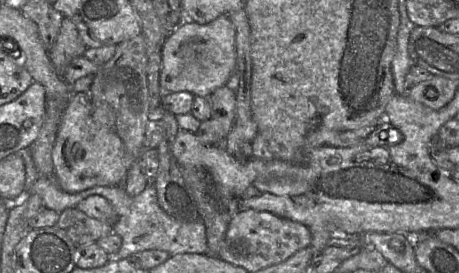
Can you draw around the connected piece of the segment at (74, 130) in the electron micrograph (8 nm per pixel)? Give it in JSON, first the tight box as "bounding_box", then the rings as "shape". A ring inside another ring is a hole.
{"bounding_box":[52,92,128,193],"shape":[[[73,92],[63,113],[52,150],[54,178],[62,190],[77,193],[95,186],[123,185],[128,169],[124,165],[125,149],[114,130],[96,124],[92,119],[93,104],[88,92]]]}

